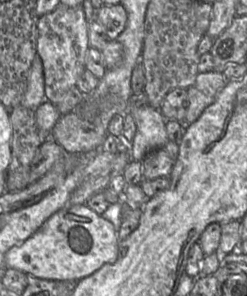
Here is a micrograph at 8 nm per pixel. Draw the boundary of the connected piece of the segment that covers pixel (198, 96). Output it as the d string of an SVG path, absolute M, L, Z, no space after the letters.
M213 70L198 73L195 82L187 88L188 106L184 122L188 125L195 122L203 111L216 100L227 82L222 72Z

